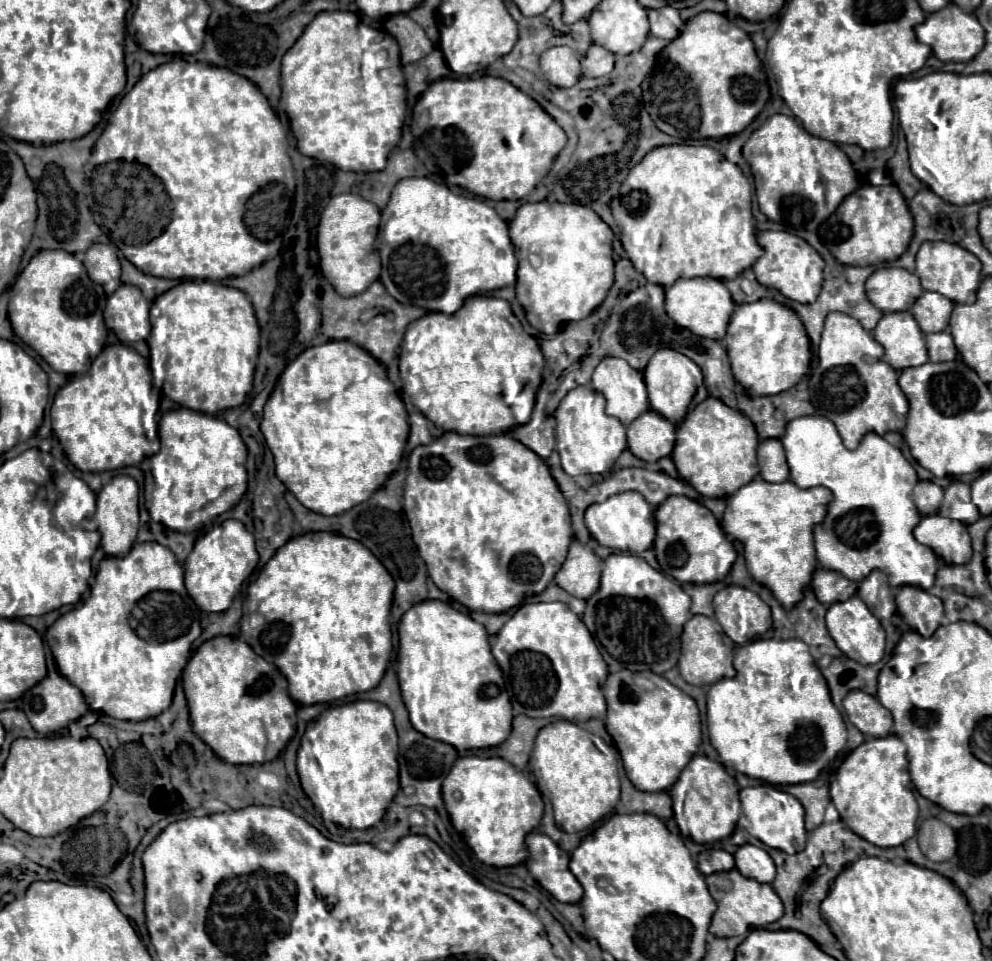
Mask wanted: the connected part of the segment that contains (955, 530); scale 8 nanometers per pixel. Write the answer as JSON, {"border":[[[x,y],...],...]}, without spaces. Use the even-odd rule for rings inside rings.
{"border":[[[939,514],[923,516],[913,534],[947,564],[967,564],[971,560],[971,538],[963,522]]]}

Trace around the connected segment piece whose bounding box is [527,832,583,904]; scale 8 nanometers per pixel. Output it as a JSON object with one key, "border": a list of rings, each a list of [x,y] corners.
{"border":[[[541,832],[527,834],[527,848],[531,876],[559,902],[577,904],[583,896],[583,888],[569,870],[569,854]]]}

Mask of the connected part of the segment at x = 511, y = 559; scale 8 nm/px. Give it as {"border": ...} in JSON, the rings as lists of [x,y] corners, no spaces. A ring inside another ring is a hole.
{"border":[[[447,432],[441,438],[433,440],[431,444],[417,446],[411,452],[409,464],[407,464],[403,511],[407,520],[409,520],[409,526],[411,526],[413,542],[417,544],[419,556],[425,560],[427,572],[429,572],[431,580],[435,582],[435,586],[439,590],[447,592],[459,604],[467,606],[469,610],[487,612],[487,614],[507,612],[507,610],[519,606],[521,600],[525,600],[527,596],[543,592],[545,586],[553,580],[559,566],[565,562],[569,542],[573,540],[569,508],[567,508],[567,502],[565,502],[565,498],[563,498],[563,494],[559,490],[527,490],[527,486],[519,486],[519,482],[551,482],[551,480],[553,480],[553,476],[551,476],[547,464],[535,452],[527,450],[527,446],[523,446],[521,442],[517,442],[517,440],[509,438],[509,436],[461,436],[461,434],[455,434],[455,432]]]}

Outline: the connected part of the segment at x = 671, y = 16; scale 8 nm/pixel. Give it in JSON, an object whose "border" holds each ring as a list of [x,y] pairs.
{"border":[[[665,6],[663,10],[649,10],[649,24],[651,36],[665,40],[675,40],[683,30],[683,20],[679,18],[679,12],[671,6]]]}

